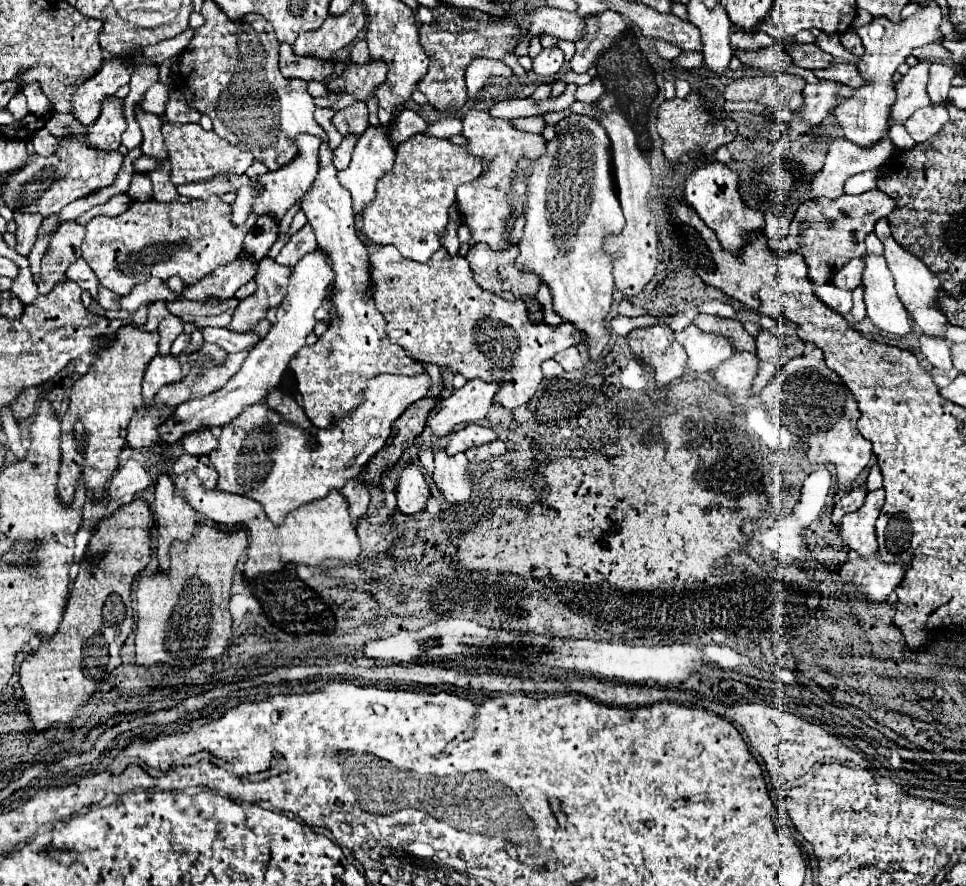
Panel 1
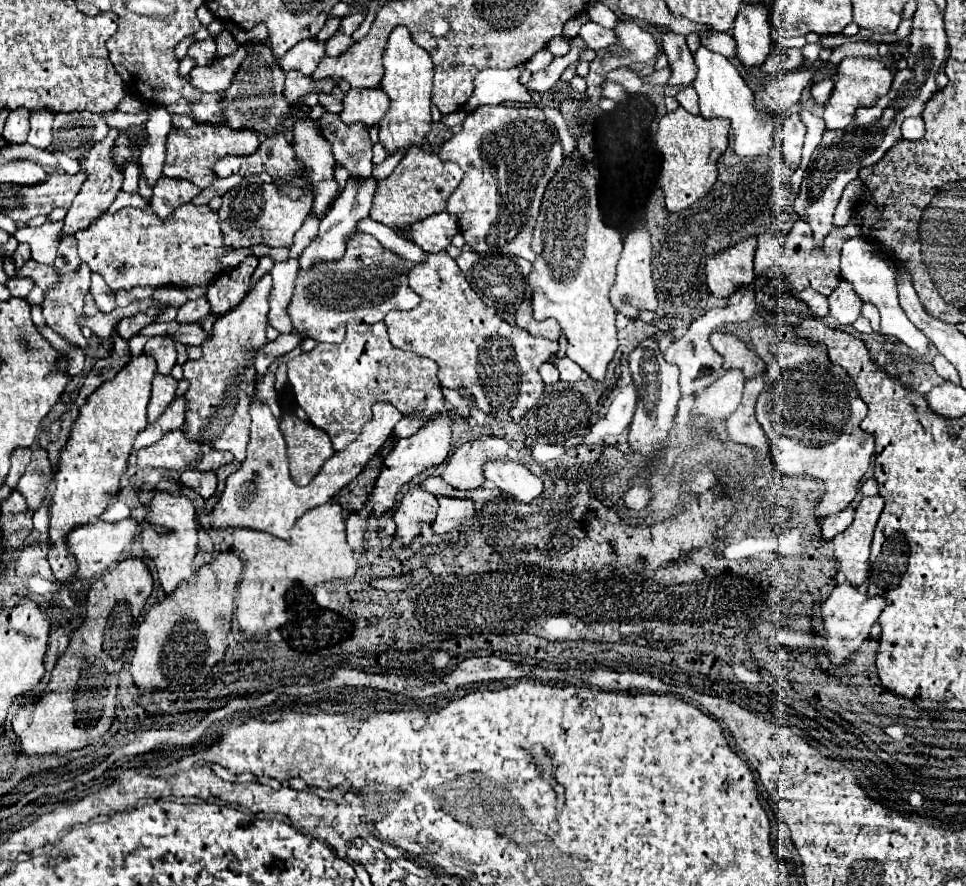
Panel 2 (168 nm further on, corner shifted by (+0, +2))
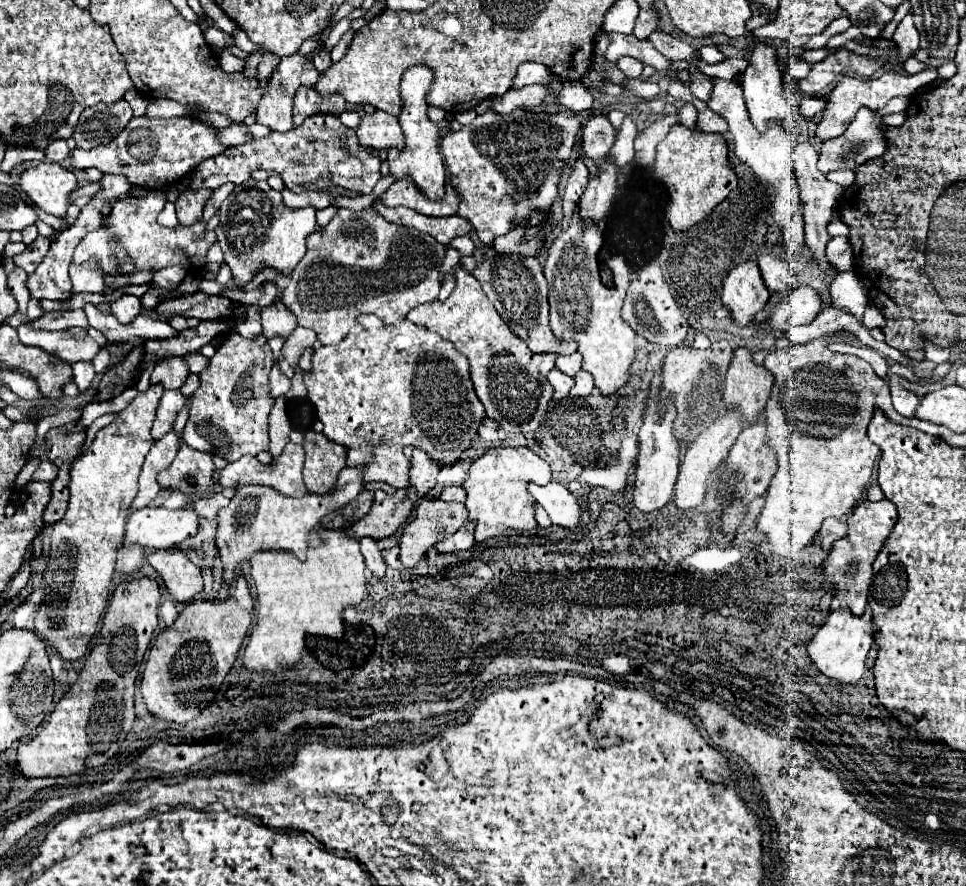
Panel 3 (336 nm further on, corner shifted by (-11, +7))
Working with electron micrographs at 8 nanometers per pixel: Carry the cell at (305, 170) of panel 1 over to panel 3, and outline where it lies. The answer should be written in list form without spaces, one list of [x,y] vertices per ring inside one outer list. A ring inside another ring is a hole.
[[[249,179],[241,187],[235,187],[225,199],[225,205],[221,205],[217,241],[223,249],[225,265],[229,265],[233,273],[235,285],[245,287],[263,269],[291,275],[297,261],[305,255],[305,237],[313,233],[313,229],[317,229],[313,207],[291,211],[283,205],[279,191],[273,191],[267,183]]]

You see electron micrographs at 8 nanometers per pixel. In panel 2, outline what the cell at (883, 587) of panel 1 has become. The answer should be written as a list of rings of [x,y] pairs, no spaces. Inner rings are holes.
[[[848,580],[836,584],[828,600],[822,604],[824,630],[828,632],[828,638],[830,638],[822,648],[822,652],[826,652],[834,664],[846,662],[848,656],[860,648],[860,642],[870,636],[870,628],[878,620],[878,614],[884,610],[884,606],[886,606],[886,594],[868,596],[866,584],[854,586]]]

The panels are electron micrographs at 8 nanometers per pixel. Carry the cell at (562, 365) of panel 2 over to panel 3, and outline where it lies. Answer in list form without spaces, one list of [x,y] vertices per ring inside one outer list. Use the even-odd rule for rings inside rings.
[[[579,371],[575,375],[575,387],[571,389],[571,397],[589,397],[593,391],[593,377],[589,377],[585,371]]]

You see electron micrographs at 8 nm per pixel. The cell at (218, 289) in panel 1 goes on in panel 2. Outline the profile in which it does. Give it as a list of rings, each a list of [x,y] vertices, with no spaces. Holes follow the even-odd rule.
[[[200,296],[196,300],[188,300],[178,310],[178,322],[200,322],[210,312],[210,302],[206,296]]]

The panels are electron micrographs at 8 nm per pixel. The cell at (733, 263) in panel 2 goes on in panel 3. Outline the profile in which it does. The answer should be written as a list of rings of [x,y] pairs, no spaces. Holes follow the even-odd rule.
[[[755,261],[737,265],[725,279],[721,291],[721,301],[731,311],[733,323],[739,327],[755,321],[757,313],[765,309],[769,297],[771,293],[765,289]]]

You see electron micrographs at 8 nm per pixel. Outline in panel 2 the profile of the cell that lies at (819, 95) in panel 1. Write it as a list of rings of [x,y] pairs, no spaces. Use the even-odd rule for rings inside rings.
[[[792,114],[784,120],[780,136],[782,136],[784,156],[786,156],[786,162],[790,168],[798,168],[798,164],[800,164],[804,134],[806,134],[806,124],[800,120],[798,114]]]

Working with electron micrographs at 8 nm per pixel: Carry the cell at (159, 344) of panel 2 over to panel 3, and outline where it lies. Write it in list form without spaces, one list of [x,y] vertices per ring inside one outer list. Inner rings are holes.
[[[183,357],[163,359],[155,365],[151,373],[151,385],[161,385],[163,389],[179,389],[185,383],[187,375],[189,371]]]

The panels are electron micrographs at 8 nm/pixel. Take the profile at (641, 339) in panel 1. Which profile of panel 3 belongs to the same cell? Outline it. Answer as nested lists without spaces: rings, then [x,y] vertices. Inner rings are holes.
[[[657,397],[647,403],[647,409],[643,413],[643,425],[639,431],[639,455],[637,455],[637,469],[635,469],[635,491],[633,491],[633,503],[643,513],[653,513],[663,509],[673,499],[673,487],[679,473],[679,443],[673,437],[673,415],[675,409],[669,403],[667,411],[663,415],[663,421],[657,421]]]

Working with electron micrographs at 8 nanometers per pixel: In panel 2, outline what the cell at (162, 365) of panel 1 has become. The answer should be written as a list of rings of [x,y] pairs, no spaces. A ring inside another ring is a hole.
[[[154,374],[154,382],[152,382],[152,396],[150,396],[150,404],[148,404],[148,422],[154,422],[154,418],[158,418],[158,414],[162,414],[162,410],[174,400],[176,396],[176,378],[172,378],[170,374]]]

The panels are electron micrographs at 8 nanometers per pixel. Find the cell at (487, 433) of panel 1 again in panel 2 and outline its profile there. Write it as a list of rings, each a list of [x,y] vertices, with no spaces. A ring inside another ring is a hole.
[[[480,436],[464,442],[446,460],[442,478],[458,490],[474,490],[484,484],[482,464],[492,458],[504,458],[508,448],[508,442],[498,436]]]

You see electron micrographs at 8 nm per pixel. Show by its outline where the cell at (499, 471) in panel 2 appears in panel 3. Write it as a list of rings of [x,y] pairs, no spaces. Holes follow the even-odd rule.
[[[551,481],[545,487],[535,485],[531,489],[531,493],[537,499],[537,503],[547,511],[553,525],[561,525],[565,529],[579,527],[583,511],[581,511],[581,505],[577,503],[575,495],[567,487]]]

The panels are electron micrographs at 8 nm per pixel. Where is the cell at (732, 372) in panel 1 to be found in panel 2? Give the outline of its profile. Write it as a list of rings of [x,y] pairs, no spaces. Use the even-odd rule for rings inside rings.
[[[724,370],[724,374],[694,400],[694,420],[698,420],[698,416],[726,420],[738,408],[744,384],[746,376],[742,370]]]

